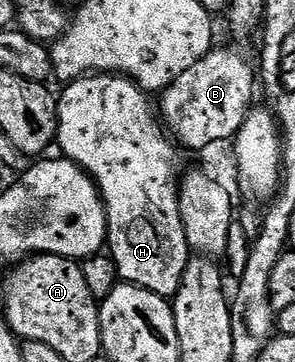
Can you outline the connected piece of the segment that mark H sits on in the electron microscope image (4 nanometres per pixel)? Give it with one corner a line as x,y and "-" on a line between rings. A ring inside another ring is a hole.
91,74
69,81
63,88
66,89
62,96
60,92
57,97
56,148
98,186
98,194
106,207
105,247
108,252
110,248
110,260
118,271
117,279
154,292
157,296
173,297
181,276
180,263
174,257
174,240
170,237
170,215
173,217
176,212
176,181
180,176
179,149
156,123
151,97
125,76

